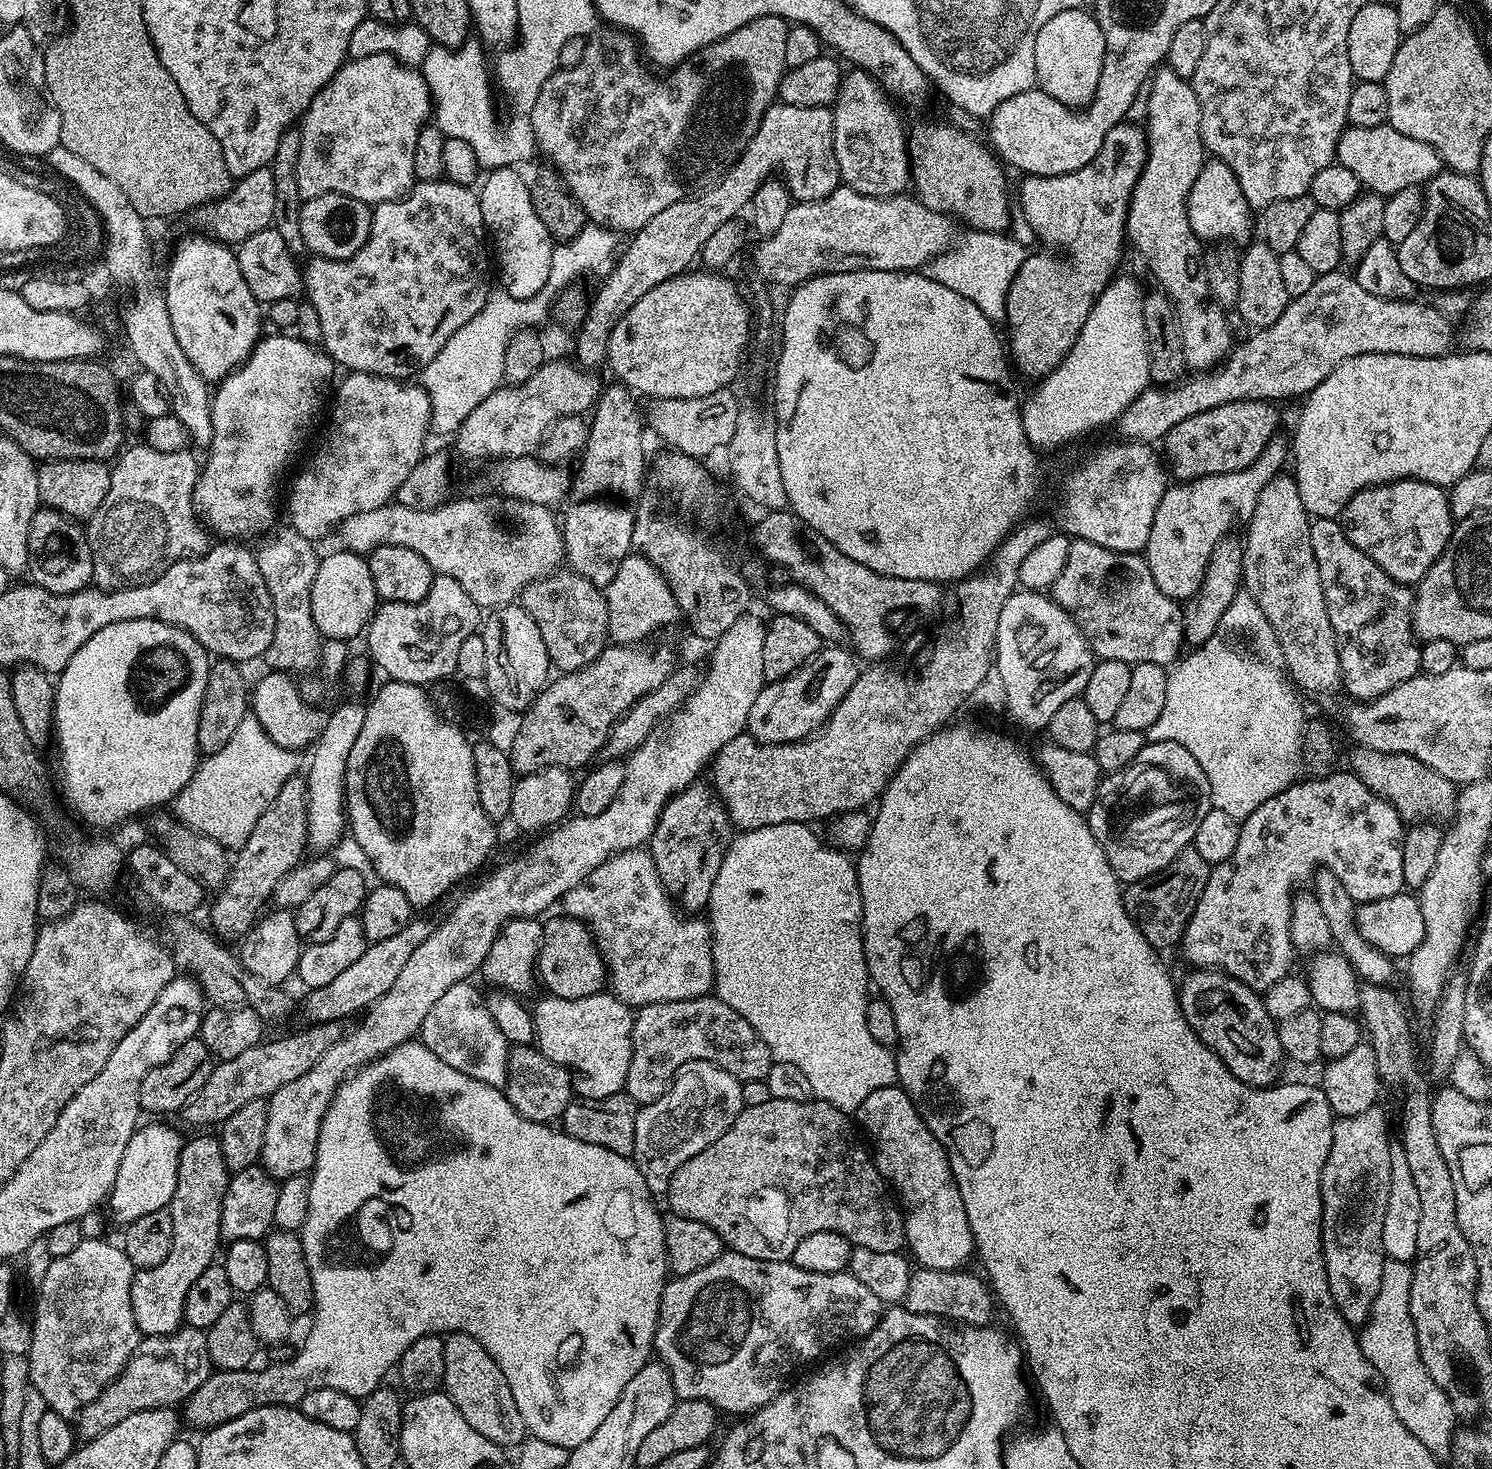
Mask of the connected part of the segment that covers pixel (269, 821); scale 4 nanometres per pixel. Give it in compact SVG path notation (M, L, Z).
M299 775L291 776L282 782L282 790L274 794L274 802L258 818L250 838L235 853L231 861L228 876L215 893L216 901L212 904L211 931L217 937L243 937L244 933L256 923L261 915L264 903L273 899L278 882L302 859L308 841L308 819L306 802L308 801L307 779Z

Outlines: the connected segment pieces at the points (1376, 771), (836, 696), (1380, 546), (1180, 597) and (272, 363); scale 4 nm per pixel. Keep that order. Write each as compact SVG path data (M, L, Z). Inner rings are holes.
M1353 747L1351 771L1361 782L1396 807L1405 822L1448 822L1456 813L1457 785L1450 783L1438 770L1430 770L1426 762L1410 758L1410 754L1383 752Z
M844 646L821 647L797 672L765 683L758 698L754 698L754 706L750 706L747 735L763 744L789 744L804 740L821 728L861 674L861 669L856 668L857 657L847 647L840 647Z
M1392 480L1388 484L1376 484L1373 488L1354 494L1354 498L1346 502L1342 523L1346 538L1350 538L1350 542L1354 542L1358 550L1362 550L1362 554L1374 558L1374 562L1378 562L1378 566L1382 566L1382 570L1386 570L1386 574L1394 578L1396 583L1409 586L1419 584L1426 570L1434 566L1434 562L1447 546L1454 527L1452 511L1448 505L1448 492L1439 484L1421 480Z
M1253 464L1242 472L1176 482L1164 491L1162 502L1158 502L1158 514L1154 514L1154 526L1150 526L1148 545L1142 553L1150 566L1150 574L1154 574L1154 582L1158 582L1164 594L1177 602L1187 602L1196 595L1214 546L1233 531L1232 523L1239 516L1252 517L1254 506L1258 506L1258 494L1262 494L1271 480Z
M272 334L276 336L265 335L257 340L256 349L254 349L240 367L227 376L226 379L219 381L217 390L212 396L212 441L208 444L206 455L208 461L203 461L196 477L196 485L192 491L192 505L196 507L197 517L213 533L217 532L220 538L244 538L240 536L256 536L267 533L273 527L272 519L276 516L276 479L284 472L284 464L292 460L292 455L300 448L300 443L304 440L304 435L308 432L308 427L312 424L312 416L320 412L320 407L325 407L326 396L324 400L324 391L328 388L328 375L334 369L334 361L329 353L323 350L317 350L313 345L307 344L304 340L298 339L295 334Z

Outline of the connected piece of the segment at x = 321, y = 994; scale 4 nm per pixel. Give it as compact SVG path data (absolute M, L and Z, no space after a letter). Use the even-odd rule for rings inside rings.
M414 918L407 924L399 934L394 934L386 938L386 942L371 942L368 949L354 962L351 966L346 966L334 982L329 982L321 988L313 988L307 993L308 995L308 1016L312 1022L342 1022L346 1016L361 1013L368 1009L390 986L394 986L394 981L398 979L398 974L402 966L406 966L406 961L410 959L410 954L430 938L433 921L420 920Z

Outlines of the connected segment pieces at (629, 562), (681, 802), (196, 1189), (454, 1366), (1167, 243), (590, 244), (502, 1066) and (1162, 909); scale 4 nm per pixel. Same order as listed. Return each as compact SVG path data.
M628 555L618 566L614 582L606 589L608 597L608 634L618 644L638 644L652 638L659 628L672 624L680 616L680 607L666 586L666 578L645 556Z
M693 782L676 793L660 812L650 841L652 861L662 886L685 913L700 914L708 907L714 878L734 839L734 825L707 783Z
M215 1135L196 1136L183 1145L178 1158L177 1189L167 1206L174 1222L174 1246L170 1246L170 1254L166 1254L165 1260L158 1262L158 1266L139 1269L133 1275L130 1286L134 1322L145 1337L169 1336L184 1324L186 1290L190 1290L198 1274L202 1274L202 1270L217 1259L222 1244L222 1198L229 1179L230 1169L226 1166L222 1146Z
M449 1332L444 1336L444 1349L446 1374L443 1391L452 1399L454 1406L462 1410L462 1418L466 1418L482 1438L490 1438L490 1442L505 1450L523 1444L526 1429L522 1414L518 1414L518 1402L514 1402L514 1394L510 1394L510 1382L506 1382L506 1374L502 1374L498 1362L482 1350L482 1342L465 1332Z
M1166 66L1147 85L1146 135L1148 157L1128 203L1126 236L1136 243L1146 267L1172 299L1182 326L1184 363L1192 370L1216 367L1234 347L1225 309L1210 294L1204 269L1205 245L1194 234L1188 217L1188 195L1206 163L1200 133L1200 107L1191 83Z
M589 223L572 240L563 241L553 247L550 276L547 279L547 284L533 299L515 300L510 298L507 292L499 286L493 287L489 291L486 306L482 306L482 310L478 310L478 314L474 314L474 318L470 318L470 322L466 322L466 326L462 326L462 330L453 334L450 342L446 342L446 346L442 346L442 350L438 350L438 354L434 354L434 362L430 362L419 373L419 383L424 387L430 398L430 406L432 407L431 431L435 435L437 432L440 436L451 437L460 428L461 422L470 414L470 410L474 410L474 406L478 406L478 402L490 398L490 394L494 394L494 390L504 384L503 363L506 362L506 346L508 345L509 336L520 331L521 328L540 326L540 323L547 318L548 314L551 315L555 303L559 300L559 295L578 276L590 270L600 274L599 276L606 276L612 271L618 254L616 240L618 240L617 235L611 229Z
M472 982L450 986L450 990L446 990L446 994L442 994L434 1006L430 1006L418 1036L427 1048L442 1058L442 1062L446 1062L446 1066L454 1066L454 1070L462 1070L462 1074L498 1089L507 1085L509 1042L502 1030L498 1030L494 1018L490 1018L484 996Z
M1189 846L1153 876L1147 876L1123 889L1126 910L1152 948L1165 950L1175 944L1177 947L1183 941L1188 920L1194 914L1194 906L1198 906L1198 898L1202 898L1202 890L1206 890L1212 869L1213 865L1208 864L1196 848Z

